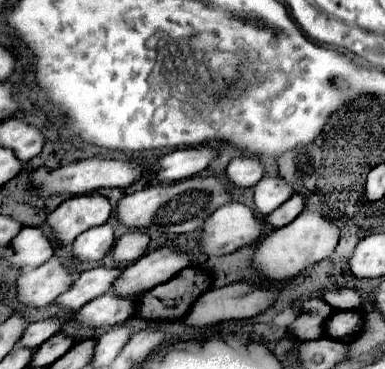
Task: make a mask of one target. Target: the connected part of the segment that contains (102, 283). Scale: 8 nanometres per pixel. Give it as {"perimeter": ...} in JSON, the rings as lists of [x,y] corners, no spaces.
{"perimeter":[[[94,267],[94,269],[88,269],[84,273],[80,273],[80,277],[70,287],[70,291],[62,293],[56,301],[70,311],[78,311],[82,305],[86,305],[94,297],[108,293],[122,271],[124,271],[122,267]]]}

